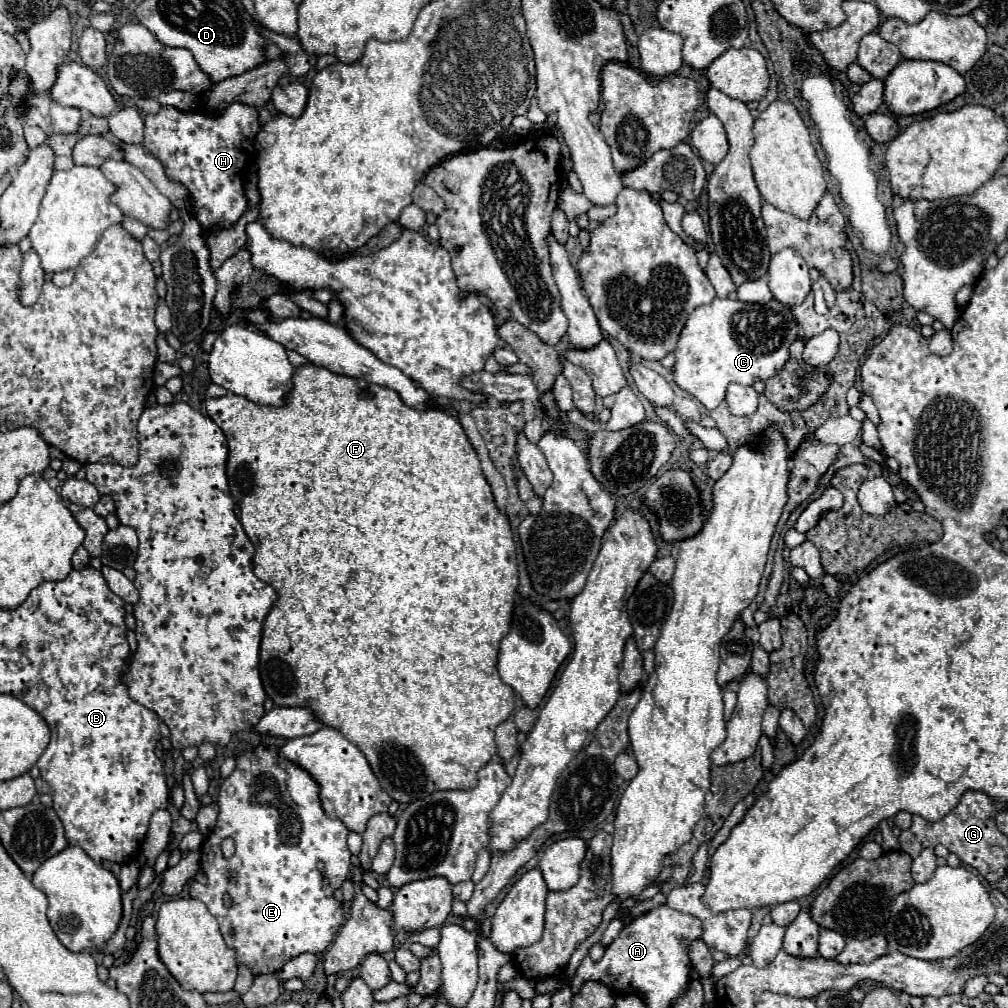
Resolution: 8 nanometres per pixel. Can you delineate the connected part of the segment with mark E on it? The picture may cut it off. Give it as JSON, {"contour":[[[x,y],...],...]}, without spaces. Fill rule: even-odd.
{"contour":[[[264,745],[240,755],[234,773],[224,779],[220,787],[220,813],[216,827],[200,849],[202,871],[214,897],[202,901],[218,919],[226,945],[236,951],[236,965],[248,967],[254,977],[276,973],[284,963],[306,951],[316,955],[324,953],[344,923],[344,905],[334,897],[334,889],[338,889],[350,873],[350,851],[346,847],[348,827],[344,827],[340,819],[330,819],[322,811],[318,783],[306,771],[300,775],[300,785],[288,783],[288,775],[290,773],[284,769],[280,755]],[[224,837],[232,837],[236,843],[236,853],[230,859],[224,859],[220,851],[220,841]],[[318,865],[324,865],[324,875],[330,885],[322,881]],[[226,895],[230,897],[230,905],[224,903]]]}

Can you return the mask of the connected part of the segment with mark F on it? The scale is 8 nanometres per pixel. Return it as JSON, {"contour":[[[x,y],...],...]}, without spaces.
{"contour":[[[316,365],[296,369],[294,389],[286,395],[282,407],[258,405],[246,397],[228,393],[204,401],[202,413],[208,415],[228,439],[230,455],[226,475],[230,495],[240,509],[238,519],[256,547],[254,573],[278,593],[264,621],[260,645],[260,679],[266,695],[278,707],[306,707],[324,725],[338,729],[366,755],[380,787],[398,803],[412,803],[442,789],[476,787],[478,769],[496,755],[494,729],[506,721],[514,709],[514,689],[502,683],[496,671],[496,659],[500,639],[510,631],[518,569],[508,517],[496,509],[492,489],[460,421],[440,407],[412,409],[404,405],[392,389],[366,383],[364,379],[336,375]]]}

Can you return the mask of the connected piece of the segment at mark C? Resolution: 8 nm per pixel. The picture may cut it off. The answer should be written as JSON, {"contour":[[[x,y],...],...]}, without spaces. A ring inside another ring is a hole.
{"contour":[[[714,299],[710,305],[698,307],[690,313],[682,333],[680,341],[676,345],[676,365],[674,365],[674,381],[680,389],[694,395],[706,409],[716,409],[726,395],[728,383],[740,383],[740,385],[754,385],[756,381],[768,381],[774,377],[784,363],[790,359],[788,347],[792,341],[796,341],[798,335],[798,323],[790,311],[788,305],[782,305],[780,301],[772,299],[764,305],[756,303],[742,303],[731,299]]]}

